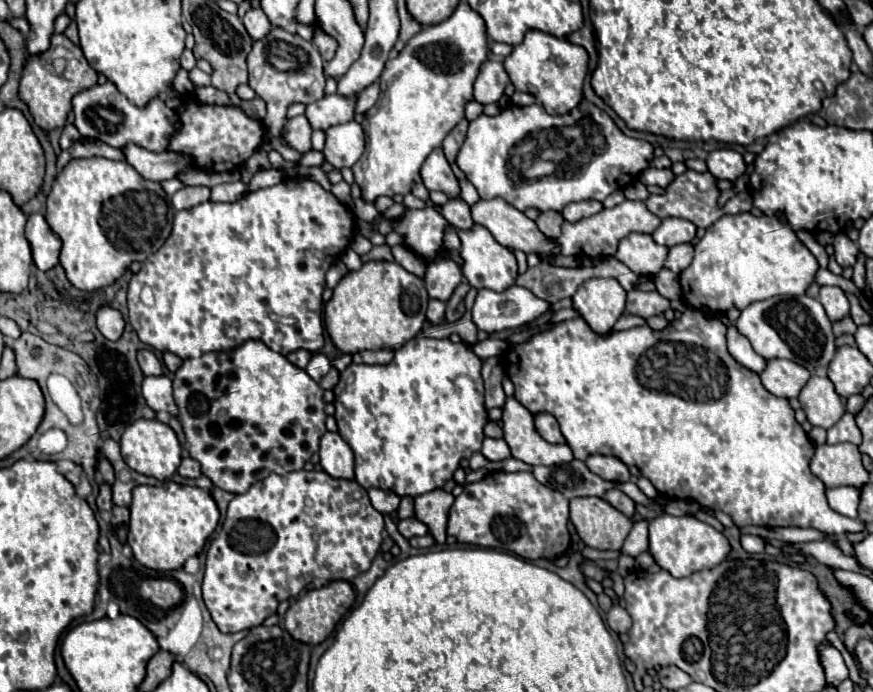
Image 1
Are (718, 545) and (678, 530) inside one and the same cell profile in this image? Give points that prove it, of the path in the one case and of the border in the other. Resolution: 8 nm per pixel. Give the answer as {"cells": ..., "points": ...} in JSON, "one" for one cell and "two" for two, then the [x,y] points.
{"cells":"one","points":[[687,534]]}

